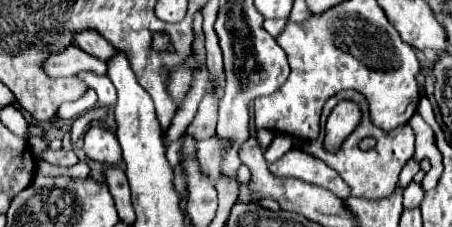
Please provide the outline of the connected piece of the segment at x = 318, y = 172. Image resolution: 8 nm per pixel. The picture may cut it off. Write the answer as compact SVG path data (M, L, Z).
M290 149L284 157L270 163L270 171L278 177L298 177L306 183L324 187L338 197L350 195L348 185L342 181L342 177L338 177L338 173L334 173L334 169L316 157L302 153L300 149Z

